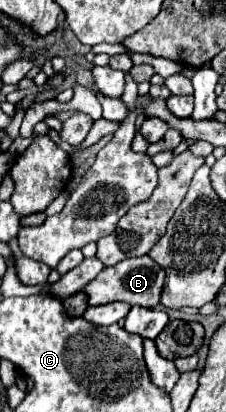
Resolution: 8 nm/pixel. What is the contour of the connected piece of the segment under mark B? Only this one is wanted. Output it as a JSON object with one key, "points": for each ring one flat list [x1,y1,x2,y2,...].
{"points":[[141,256,141,258,127,258,121,264,103,268,103,272,95,280,91,280,91,284,83,288,83,292,87,292,91,306,123,300,131,306,155,308,161,304,163,284,165,284,165,270,151,256]]}

